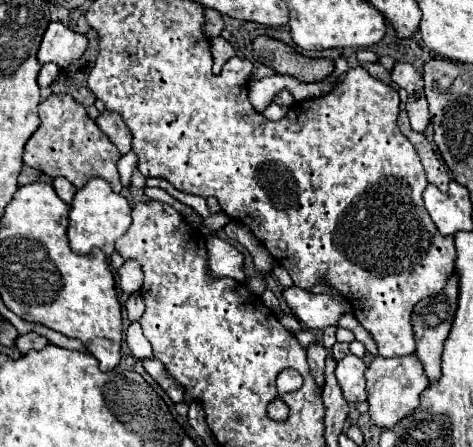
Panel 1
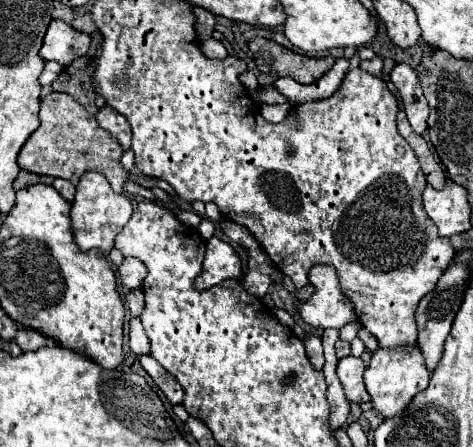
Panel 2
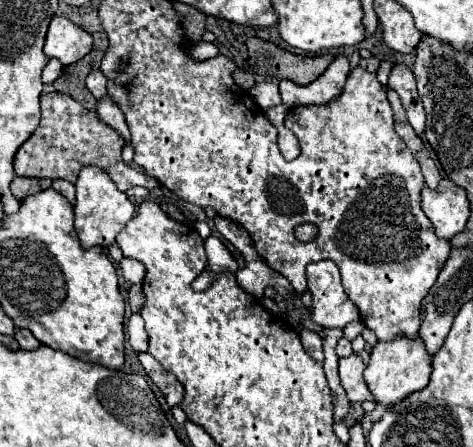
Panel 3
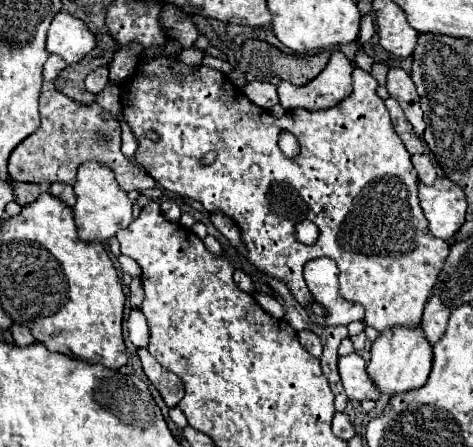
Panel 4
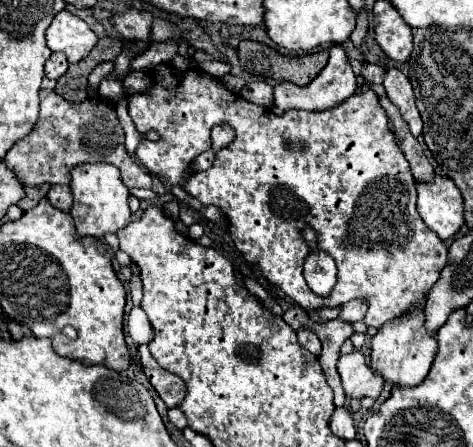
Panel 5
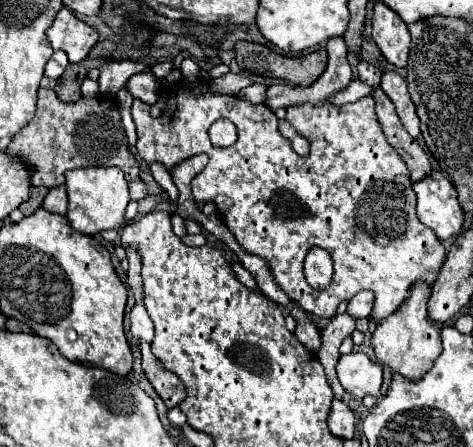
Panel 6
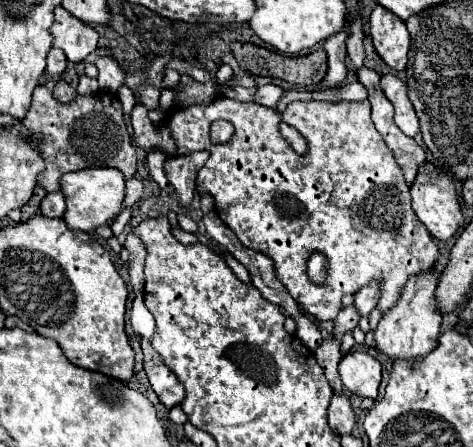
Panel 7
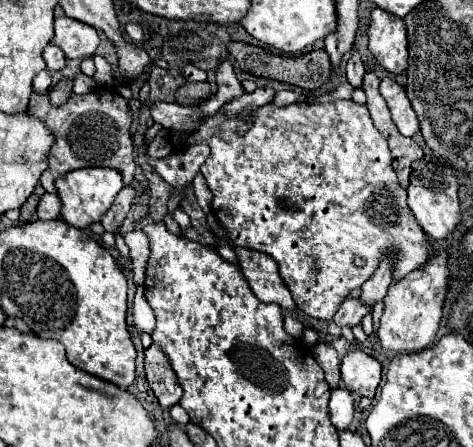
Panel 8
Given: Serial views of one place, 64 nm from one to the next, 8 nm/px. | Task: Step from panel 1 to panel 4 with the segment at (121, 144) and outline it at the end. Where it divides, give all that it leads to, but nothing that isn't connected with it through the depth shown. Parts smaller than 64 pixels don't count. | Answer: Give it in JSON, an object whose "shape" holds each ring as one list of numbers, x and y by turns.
{"shape":[[108,82,106,88,96,96,96,102,106,108,108,112,112,112,116,118,122,112,122,104,120,104,120,88,116,82]]}

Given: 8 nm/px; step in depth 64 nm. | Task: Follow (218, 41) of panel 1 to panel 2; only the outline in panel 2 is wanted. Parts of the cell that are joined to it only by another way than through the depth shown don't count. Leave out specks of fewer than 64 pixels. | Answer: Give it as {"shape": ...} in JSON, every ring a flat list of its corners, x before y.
{"shape":[[208,38,208,40,200,42,200,50,202,50,202,54,204,54,204,56,208,56,208,58,218,58,218,60,224,60,224,58,228,56,226,48,224,48,218,40,212,40,212,38]]}

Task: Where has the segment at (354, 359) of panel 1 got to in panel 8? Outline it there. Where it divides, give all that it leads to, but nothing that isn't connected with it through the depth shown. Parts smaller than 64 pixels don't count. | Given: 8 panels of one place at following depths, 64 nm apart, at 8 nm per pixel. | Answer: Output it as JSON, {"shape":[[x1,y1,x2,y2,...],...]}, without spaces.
{"shape":[[362,350,348,352,340,364,340,374,346,388,366,398,374,398,376,386,380,382,380,370,380,362]]}

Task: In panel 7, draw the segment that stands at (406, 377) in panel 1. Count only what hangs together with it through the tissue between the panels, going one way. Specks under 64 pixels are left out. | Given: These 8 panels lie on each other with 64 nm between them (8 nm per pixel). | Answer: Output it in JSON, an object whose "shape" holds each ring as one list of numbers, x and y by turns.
{"shape":[[436,268,432,272,422,272,420,276,412,276,408,284,404,284,404,292,400,292,400,300,384,312,374,338,378,344,378,350,390,356,392,360,406,358,412,360,414,356,424,356,436,348,438,334,440,334,440,322,442,316,436,312,436,284,440,282,440,272]]}

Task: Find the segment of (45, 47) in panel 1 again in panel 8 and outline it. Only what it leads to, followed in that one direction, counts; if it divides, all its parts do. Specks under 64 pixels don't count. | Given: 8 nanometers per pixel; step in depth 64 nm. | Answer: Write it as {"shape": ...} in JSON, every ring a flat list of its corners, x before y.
{"shape":[[60,6,54,8,54,30,52,44,62,48,66,58,92,56,100,44,98,32,92,26,66,16]]}

